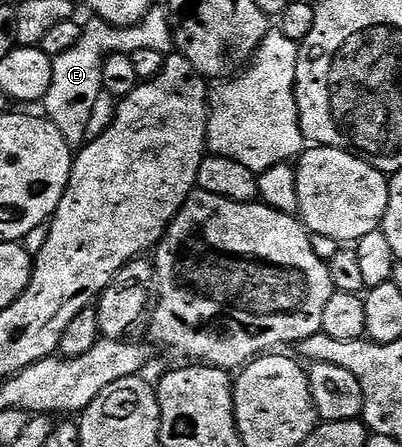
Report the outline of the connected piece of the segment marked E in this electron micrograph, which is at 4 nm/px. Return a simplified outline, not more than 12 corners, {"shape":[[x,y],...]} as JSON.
{"shape":[[99,18],[53,57],[45,117],[72,148],[87,141],[103,60],[124,27]]}

